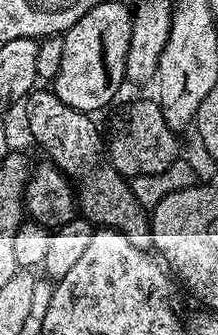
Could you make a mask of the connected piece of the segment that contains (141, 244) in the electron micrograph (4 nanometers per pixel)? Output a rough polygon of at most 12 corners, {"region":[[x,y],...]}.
{"region":[[29,93],[29,132],[75,184],[94,226],[148,249],[153,233],[126,177],[97,164],[90,113]]}

